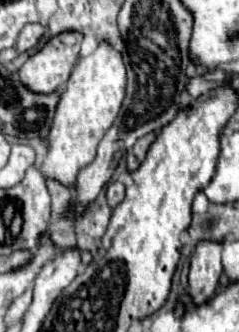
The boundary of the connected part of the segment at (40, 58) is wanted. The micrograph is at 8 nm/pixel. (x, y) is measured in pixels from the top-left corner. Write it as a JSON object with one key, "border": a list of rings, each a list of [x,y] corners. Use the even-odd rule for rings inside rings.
{"border":[[[67,32],[51,38],[43,50],[29,56],[21,66],[19,78],[35,94],[51,94],[61,82],[67,82],[75,62],[79,60],[81,34]]]}

